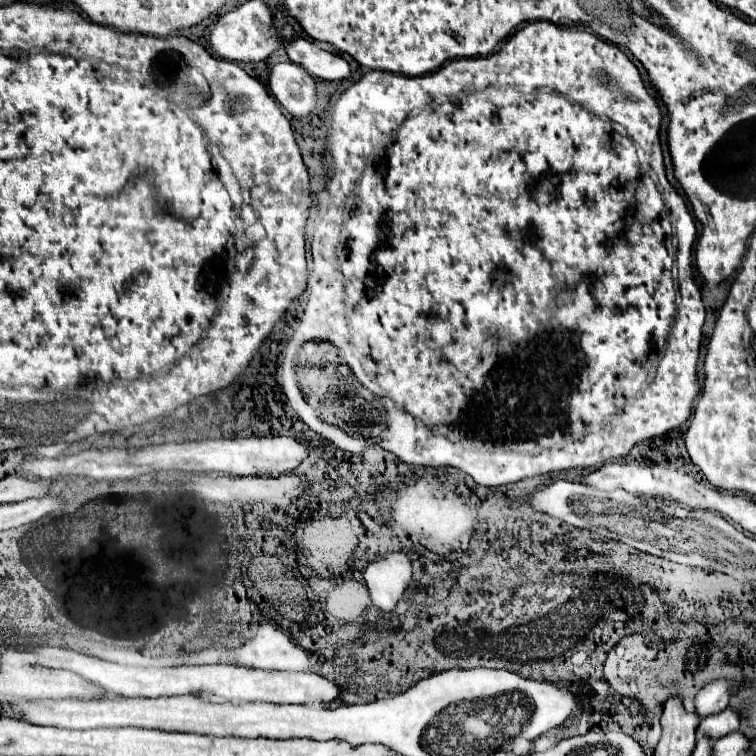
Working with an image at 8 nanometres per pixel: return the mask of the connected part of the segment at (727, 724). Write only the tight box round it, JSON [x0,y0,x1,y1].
[697,708,739,740]

